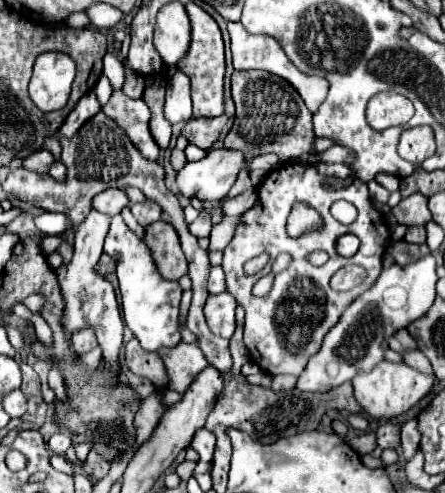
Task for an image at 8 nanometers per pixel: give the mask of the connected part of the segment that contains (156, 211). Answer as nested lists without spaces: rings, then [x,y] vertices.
[[[146,199],[146,201],[138,203],[138,205],[132,205],[130,209],[132,209],[134,217],[140,221],[142,227],[146,227],[146,225],[150,225],[150,223],[154,223],[154,221],[158,221],[162,217],[162,207],[152,199]]]

